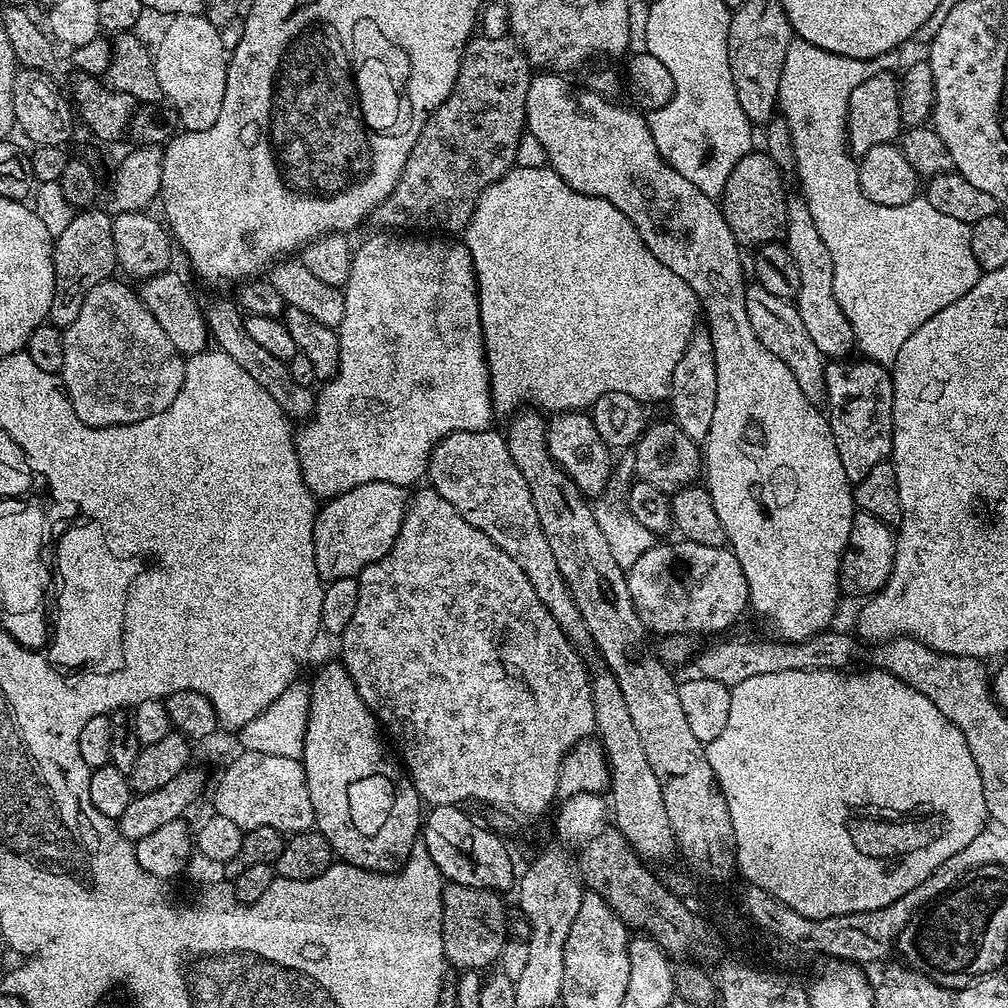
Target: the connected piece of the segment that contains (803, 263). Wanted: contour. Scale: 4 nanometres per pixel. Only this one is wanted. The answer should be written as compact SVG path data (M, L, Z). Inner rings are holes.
M803 198L789 199L786 226L783 239L798 266L798 294L794 303L802 323L825 358L851 357L856 339L846 314L842 314L842 306L838 306L838 298L834 298L834 262L830 262L830 250L826 250L826 242L822 242L822 234L818 234L818 226L814 226L814 218L810 218Z

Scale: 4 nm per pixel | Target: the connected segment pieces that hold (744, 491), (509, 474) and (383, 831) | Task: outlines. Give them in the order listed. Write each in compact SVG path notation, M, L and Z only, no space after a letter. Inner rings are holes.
M540 70L533 75L530 82L530 90L526 90L526 128L527 131L541 143L542 149L547 156L547 163L570 185L574 190L582 194L590 194L598 198L606 198L638 230L642 242L690 290L694 290L699 307L702 309L702 316L708 319L707 331L710 333L713 344L714 366L717 367L717 398L715 399L714 419L710 421L710 434L702 442L702 480L708 489L710 498L714 502L714 510L722 521L722 530L726 530L728 539L727 547L732 549L733 554L738 558L742 566L742 574L746 574L746 586L748 587L748 603L751 611L756 611L762 619L768 623L768 628L773 637L778 640L805 640L814 634L825 631L832 620L832 615L836 612L836 599L841 599L842 589L840 586L840 563L844 560L844 554L850 547L852 539L852 520L856 517L857 507L854 503L854 488L848 483L846 470L842 470L842 458L838 458L838 450L834 446L834 434L828 425L827 415L817 405L802 394L802 389L798 386L794 374L790 374L790 366L782 362L775 354L770 354L762 342L758 342L758 334L750 326L750 318L746 314L746 279L744 280L744 264L740 261L741 245L737 244L734 234L724 217L724 209L717 201L712 200L694 182L686 182L678 170L670 167L658 154L658 146L654 146L654 138L650 134L650 126L647 119L635 107L627 106L623 108L620 104L615 104L616 100L600 95L591 90L583 92L580 88L575 88L568 81L569 77L564 74L557 74L551 70Z
M496 430L487 432L452 432L444 436L434 446L431 458L428 459L428 470L426 473L427 483L470 526L482 530L490 542L494 542L526 574L530 586L534 586L534 594L550 610L554 622L568 636L568 641L574 645L577 652L584 658L584 663L588 665L591 672L592 682L592 701L594 702L594 718L596 719L595 735L603 747L607 757L608 768L611 772L610 785L610 816L616 824L615 831L620 832L626 838L626 842L636 851L636 855L644 862L650 860L668 860L673 855L677 855L676 839L670 830L670 818L666 818L666 802L662 802L662 786L658 786L658 778L654 778L654 770L650 770L650 762L646 758L646 750L642 750L642 741L638 738L638 730L634 726L634 721L630 718L630 710L626 710L626 698L622 698L622 690L614 678L614 674L604 665L600 659L599 652L596 651L596 643L592 640L590 630L586 630L586 622L582 622L582 614L578 614L578 606L562 578L562 570L558 570L558 562L554 562L554 553L546 542L546 534L538 522L538 510L534 510L534 498L530 498L530 486L526 486L526 478L522 478L522 470L518 470L514 458L510 458L508 441L503 435L500 436Z
M335 663L317 670L308 694L310 710L302 763L314 806L314 828L330 842L343 863L368 872L398 872L413 859L422 832L422 801L394 759L350 674L343 663Z

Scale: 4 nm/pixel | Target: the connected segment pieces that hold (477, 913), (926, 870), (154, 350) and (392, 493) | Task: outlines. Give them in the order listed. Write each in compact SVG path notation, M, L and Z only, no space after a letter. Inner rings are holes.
M451 882L443 885L442 942L444 943L444 959L451 967L453 964L456 970L488 970L499 961L502 946L510 938L510 920L509 917L504 917L504 904L500 900L503 900L501 893L491 892L489 888L471 888Z
M782 670L782 674L758 674L758 678L746 678L746 682L738 682L737 684L731 685L730 716L727 719L726 726L723 727L722 734L719 734L718 738L714 738L713 741L706 744L708 761L714 770L716 780L720 784L724 801L729 810L730 822L732 823L732 830L736 839L736 866L739 875L741 877L744 875L749 880L747 883L751 887L768 891L774 899L780 900L790 910L797 911L798 914L802 914L806 918L834 918L836 915L878 910L879 907L889 906L895 899L901 898L901 896L913 890L914 886L918 886L920 882L929 878L930 874L934 873L934 870L946 858L949 858L952 854L957 854L958 850L962 850L964 846L969 845L974 838L978 837L980 832L985 831L987 824L984 823L989 823L990 820L988 811L986 810L986 798L982 790L982 778L978 774L978 766L974 766L974 754L970 754L970 746L966 746L966 738L962 738L958 726L949 724L948 719L938 710L938 706L934 706L934 702L930 702L930 698L926 698L926 694L918 694L918 690L914 690L906 682L894 678L894 674L879 670L871 671L847 672L837 670L831 672L830 670Z
M109 278L98 282L85 294L82 302L82 310L78 314L78 318L74 318L74 322L66 329L64 333L64 353L62 354L62 383L64 391L68 394L68 401L72 404L74 414L78 414L78 418L86 426L91 428L109 428L110 426L122 426L123 424L133 424L134 422L142 422L142 418L150 418L150 414L162 414L162 410L166 410L174 402L174 398L178 398L178 394L182 390L182 382L184 381L184 361L185 357L175 348L174 343L170 342L169 335L162 326L158 324L158 320L154 313L147 309L147 306L140 300L139 295L135 291L132 292L117 278Z
M366 482L354 490L344 492L341 496L333 496L328 504L319 509L314 522L314 562L318 566L321 580L341 580L342 578L359 577L366 566L376 564L389 552L398 538L398 530L402 530L404 511L408 508L409 493L401 485L390 482Z

